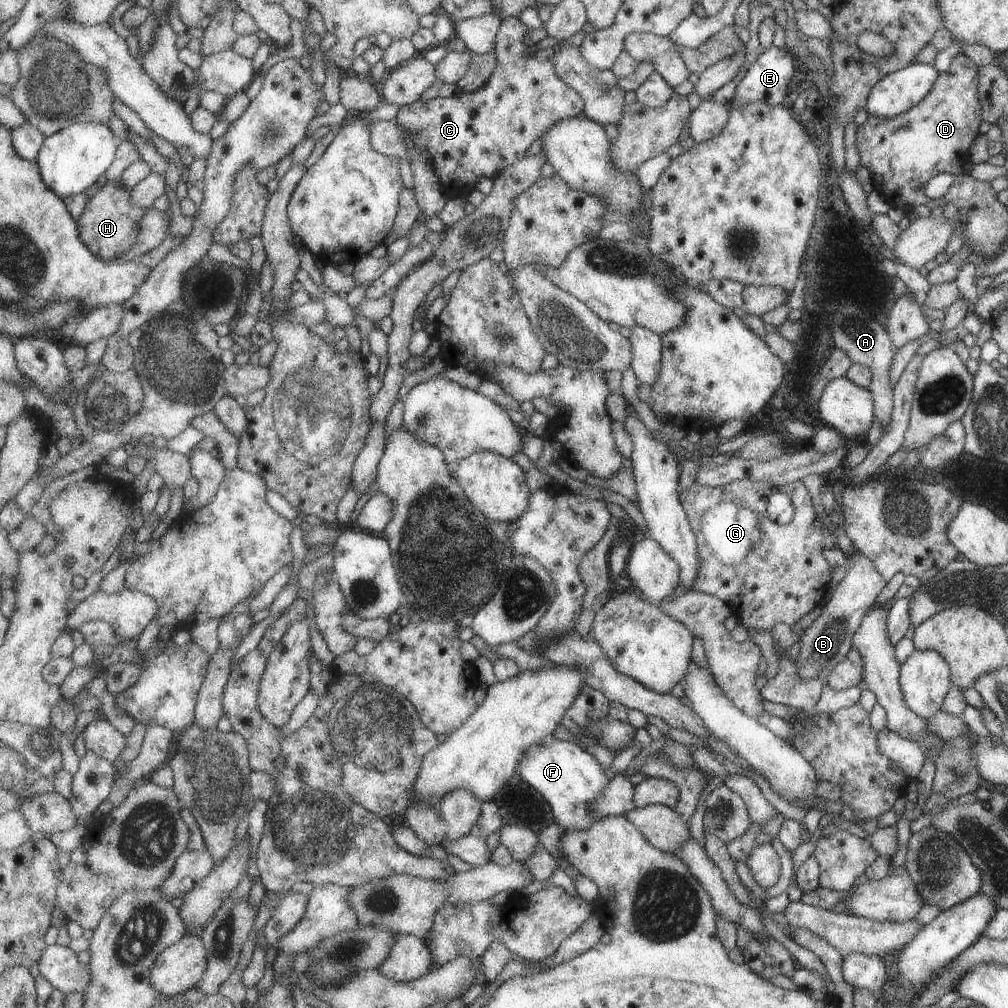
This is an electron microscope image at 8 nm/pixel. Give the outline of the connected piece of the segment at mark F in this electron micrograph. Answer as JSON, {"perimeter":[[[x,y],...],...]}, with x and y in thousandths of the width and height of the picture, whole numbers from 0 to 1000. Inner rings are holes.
{"perimeter":[[[549,732],[546,738],[527,740],[517,754],[515,768],[546,796],[551,813],[560,823],[578,823],[594,813],[587,811],[587,796],[604,780],[605,769],[600,770],[590,751],[568,736]]]}

